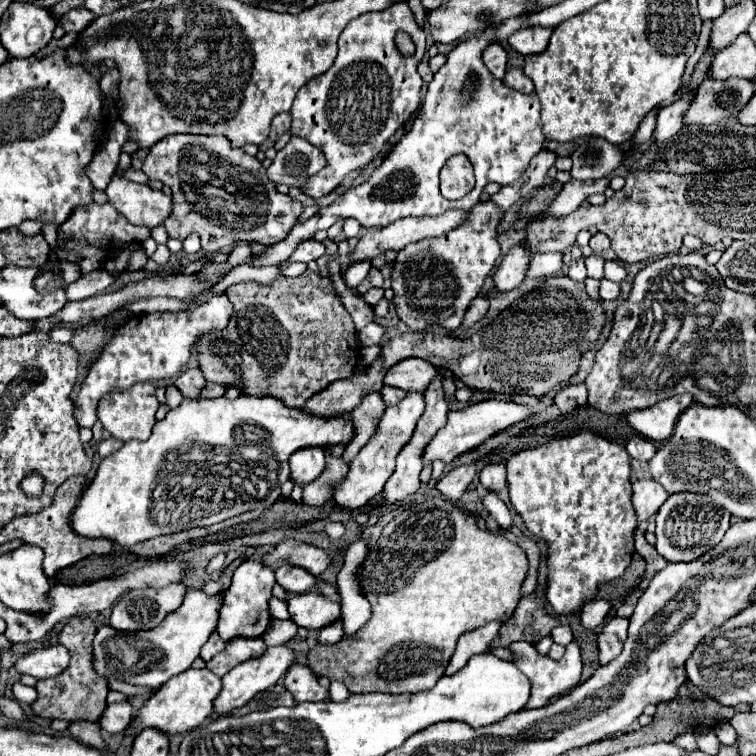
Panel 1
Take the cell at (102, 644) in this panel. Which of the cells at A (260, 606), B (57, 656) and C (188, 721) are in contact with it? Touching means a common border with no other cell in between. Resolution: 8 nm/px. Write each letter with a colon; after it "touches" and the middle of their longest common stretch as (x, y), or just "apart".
A: touches (220, 611)
B: apart
C: touches (172, 677)

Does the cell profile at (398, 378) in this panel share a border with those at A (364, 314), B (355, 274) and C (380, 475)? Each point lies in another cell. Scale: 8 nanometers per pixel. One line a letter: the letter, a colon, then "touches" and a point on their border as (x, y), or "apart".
A: apart
B: apart
C: touches (416, 390)

